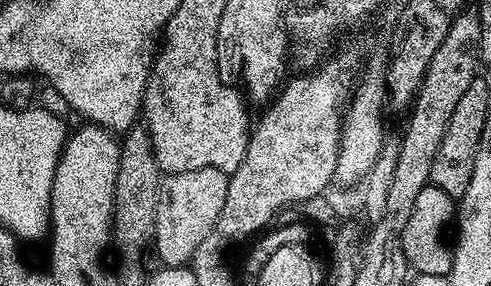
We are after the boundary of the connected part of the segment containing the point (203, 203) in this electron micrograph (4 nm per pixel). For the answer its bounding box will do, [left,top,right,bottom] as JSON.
[152,168,230,267]

